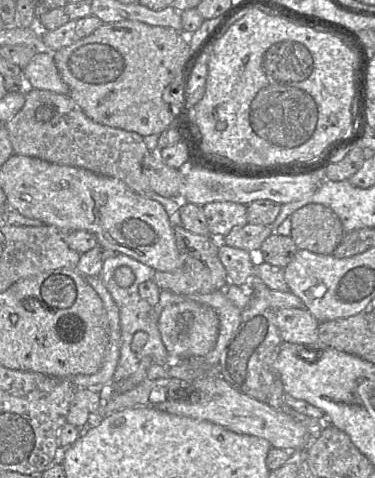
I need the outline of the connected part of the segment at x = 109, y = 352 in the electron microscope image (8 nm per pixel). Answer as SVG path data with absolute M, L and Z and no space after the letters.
M84 275L87 283L93 287L101 298L109 319L109 343L100 369L90 375L76 375L70 378L75 388L90 388L100 392L100 397L111 388L111 383L118 365L121 347L121 329L119 311L111 294L99 277Z

